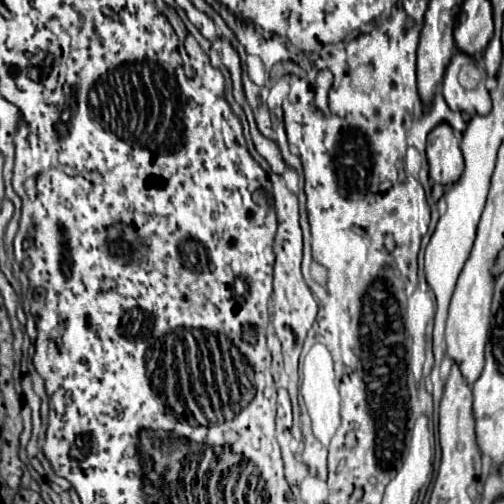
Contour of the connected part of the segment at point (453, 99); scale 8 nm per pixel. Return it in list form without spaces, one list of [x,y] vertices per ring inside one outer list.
[[[454,53],[446,73],[444,73],[444,81],[442,81],[442,95],[448,103],[448,107],[452,111],[460,111],[466,115],[488,115],[488,111],[492,109],[490,103],[490,95],[484,83],[480,83],[476,89],[472,91],[464,91],[458,83],[458,71],[462,65],[472,63],[474,59],[464,55],[464,53]]]

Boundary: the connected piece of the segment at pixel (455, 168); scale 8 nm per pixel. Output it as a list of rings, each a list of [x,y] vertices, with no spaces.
[[[442,123],[428,135],[426,155],[430,165],[430,179],[448,191],[448,187],[452,187],[452,183],[456,183],[464,171],[459,142],[454,139],[450,125]]]

